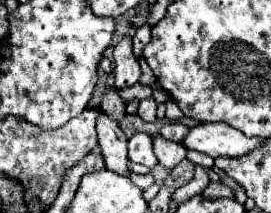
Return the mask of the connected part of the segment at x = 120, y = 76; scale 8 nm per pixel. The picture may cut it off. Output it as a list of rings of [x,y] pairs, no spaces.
[[[131,38],[119,40],[119,44],[113,50],[113,58],[115,58],[115,72],[113,72],[115,86],[121,90],[121,88],[137,84],[139,76],[141,76],[141,68],[131,52]]]

